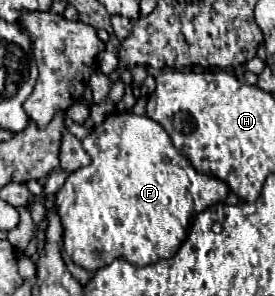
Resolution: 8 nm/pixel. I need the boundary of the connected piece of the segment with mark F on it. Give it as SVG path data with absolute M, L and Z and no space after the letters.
M113 112L103 120L101 126L87 134L83 148L91 156L91 164L75 170L55 198L57 214L63 226L63 250L87 272L97 272L115 258L123 258L135 266L149 266L163 258L171 258L187 238L187 230L195 214L217 202L223 202L229 194L229 188L223 184L223 180L199 174L171 144L167 132L149 116Z

